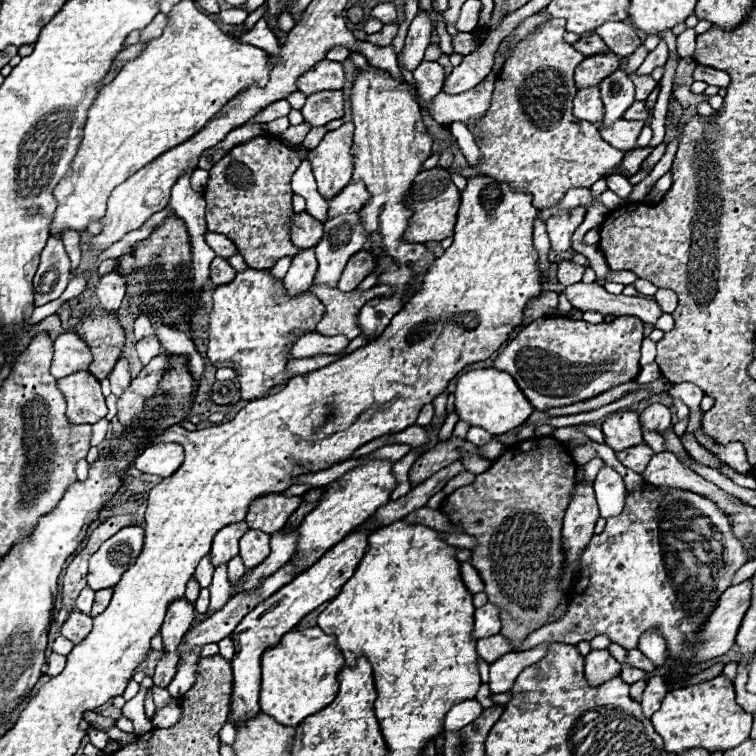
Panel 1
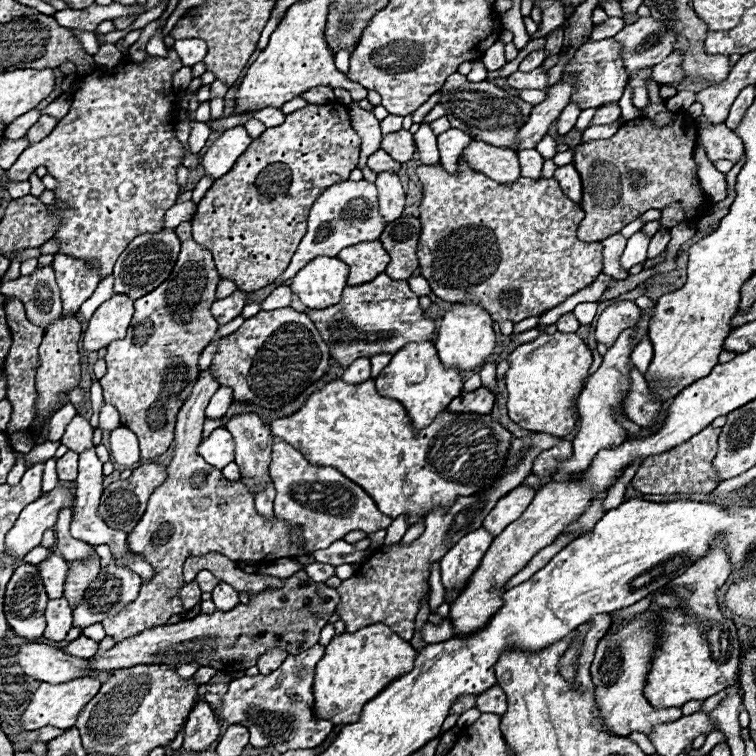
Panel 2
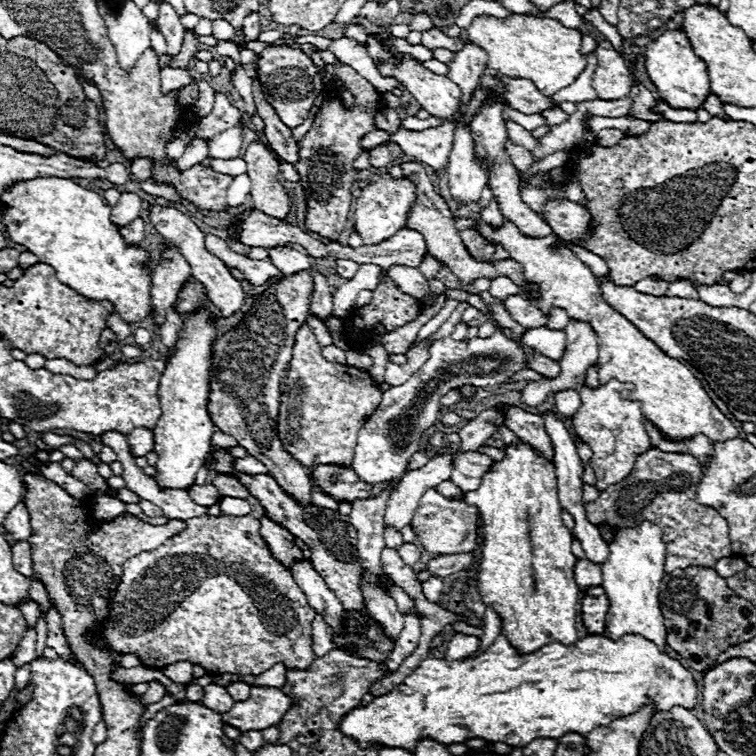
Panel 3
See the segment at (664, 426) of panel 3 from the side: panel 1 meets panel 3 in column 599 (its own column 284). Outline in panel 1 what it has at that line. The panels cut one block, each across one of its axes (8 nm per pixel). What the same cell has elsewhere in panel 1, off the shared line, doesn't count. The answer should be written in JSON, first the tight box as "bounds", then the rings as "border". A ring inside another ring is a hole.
{"bounds":[208,268,324,400],"border":[[[246,268],[236,274],[236,278],[224,286],[216,286],[212,294],[212,312],[210,312],[210,324],[208,324],[208,358],[216,368],[234,368],[238,372],[238,382],[240,382],[240,394],[242,400],[252,400],[268,392],[272,386],[282,384],[286,378],[286,358],[284,358],[284,346],[288,344],[288,336],[292,330],[300,328],[304,334],[306,332],[316,332],[316,324],[322,318],[324,306],[316,296],[312,296],[310,290],[298,294],[298,296],[288,296],[284,282],[276,280],[270,270],[254,270]]]}

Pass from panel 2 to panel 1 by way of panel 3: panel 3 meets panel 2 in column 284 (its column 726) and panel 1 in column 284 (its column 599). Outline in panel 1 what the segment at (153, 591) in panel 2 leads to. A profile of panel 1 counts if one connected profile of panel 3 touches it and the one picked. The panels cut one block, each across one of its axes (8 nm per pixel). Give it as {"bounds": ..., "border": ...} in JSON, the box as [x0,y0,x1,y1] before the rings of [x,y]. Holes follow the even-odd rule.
{"bounds":[246,494,302,534],"border":[[[282,494],[260,496],[248,508],[246,522],[250,528],[260,528],[262,532],[272,534],[278,528],[284,528],[284,524],[296,512],[300,502],[302,502],[300,496],[292,496],[292,498],[286,498]]]}

